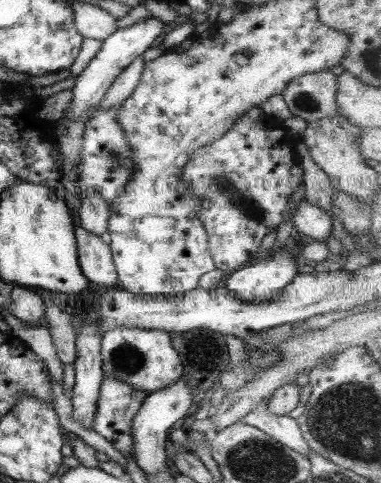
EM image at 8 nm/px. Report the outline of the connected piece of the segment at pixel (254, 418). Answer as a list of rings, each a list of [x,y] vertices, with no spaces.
[[[267,397],[259,405],[253,406],[253,409],[245,414],[245,417],[242,417],[240,421],[260,429],[275,441],[308,457],[311,449],[304,440],[302,429],[299,427],[297,420],[289,416],[271,413],[267,405],[269,399],[270,397]]]

